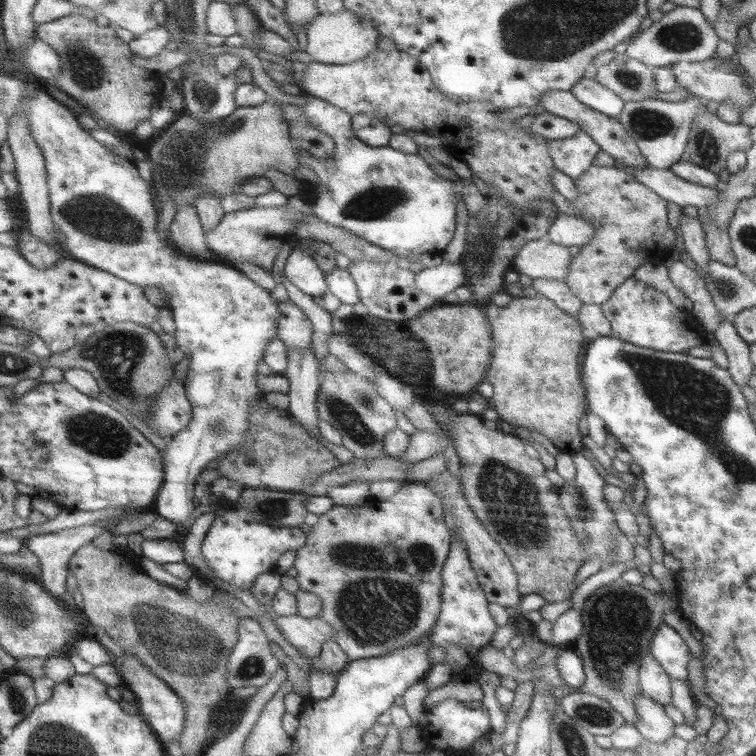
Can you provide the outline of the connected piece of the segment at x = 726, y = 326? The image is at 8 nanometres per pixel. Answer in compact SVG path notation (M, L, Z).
M723 320L713 332L719 347L727 356L727 369L729 376L739 385L747 385L753 364L750 362L749 345L736 334L731 321Z

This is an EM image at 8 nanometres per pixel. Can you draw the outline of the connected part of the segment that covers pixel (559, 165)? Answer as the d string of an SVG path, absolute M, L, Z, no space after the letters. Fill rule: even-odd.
M577 131L564 139L549 139L548 142L553 166L573 180L593 164L593 157L600 149L585 131Z

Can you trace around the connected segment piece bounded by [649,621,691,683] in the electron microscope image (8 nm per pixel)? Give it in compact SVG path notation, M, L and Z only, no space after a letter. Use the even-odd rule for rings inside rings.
M663 621L657 625L657 631L651 637L649 653L663 667L669 678L688 683L687 664L691 654L679 634Z

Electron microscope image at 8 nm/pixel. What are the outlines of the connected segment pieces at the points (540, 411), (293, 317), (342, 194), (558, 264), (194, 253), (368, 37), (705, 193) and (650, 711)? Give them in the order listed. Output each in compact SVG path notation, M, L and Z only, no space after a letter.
M545 296L533 298L515 297L506 308L489 303L485 306L489 321L494 328L496 350L486 381L493 387L489 405L499 413L499 420L507 428L524 427L528 431L539 432L546 436L561 452L569 454L581 451L581 434L577 432L577 422L585 414L585 390L579 372L579 354L585 346L582 328L577 320L561 311L556 304Z
M289 302L279 306L280 326L277 337L291 350L308 350L313 340L313 324L307 314Z
M305 92L303 95L308 100L303 108L311 126L323 130L337 144L336 154L327 159L317 159L307 149L296 147L301 164L313 170L319 178L319 182L313 184L313 198L309 198L311 204L315 202L312 205L315 215L333 226L343 226L359 238L365 238L367 242L382 246L385 250L392 250L409 260L418 260L425 253L439 254L445 250L457 230L457 200L463 200L465 190L462 180L459 178L452 181L439 176L418 153L407 154L391 146L368 146L368 143L355 134L352 114L322 98Z
M530 240L514 258L513 269L529 279L547 278L564 282L572 257L566 246Z
M191 203L179 207L170 228L170 240L191 257L208 259L213 254L207 242L205 227L199 218L198 208Z
M343 9L337 14L323 14L315 17L307 30L308 46L306 52L313 61L325 64L353 64L357 60L365 60L381 40L381 31L375 19L365 15L357 15L351 9Z
M630 167L629 176L633 181L639 182L650 188L667 202L674 202L680 208L684 206L695 206L697 209L706 207L709 203L717 201L719 195L718 187L699 186L693 182L687 182L677 177L669 169L658 169L655 167L643 167L635 169Z
M641 694L633 697L633 706L637 712L634 727L643 739L659 743L673 735L673 721L665 714L662 704Z

